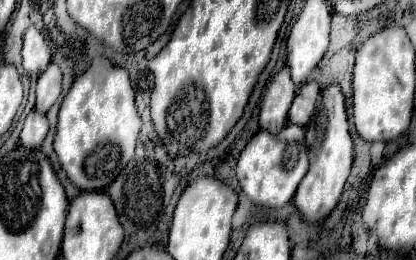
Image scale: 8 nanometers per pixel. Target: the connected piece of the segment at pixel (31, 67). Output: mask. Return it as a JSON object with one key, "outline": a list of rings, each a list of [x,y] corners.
{"outline":[[[32,25],[28,27],[24,35],[24,47],[22,47],[22,59],[24,59],[24,71],[30,77],[38,77],[48,65],[50,65],[50,47],[44,39],[44,35]]]}

